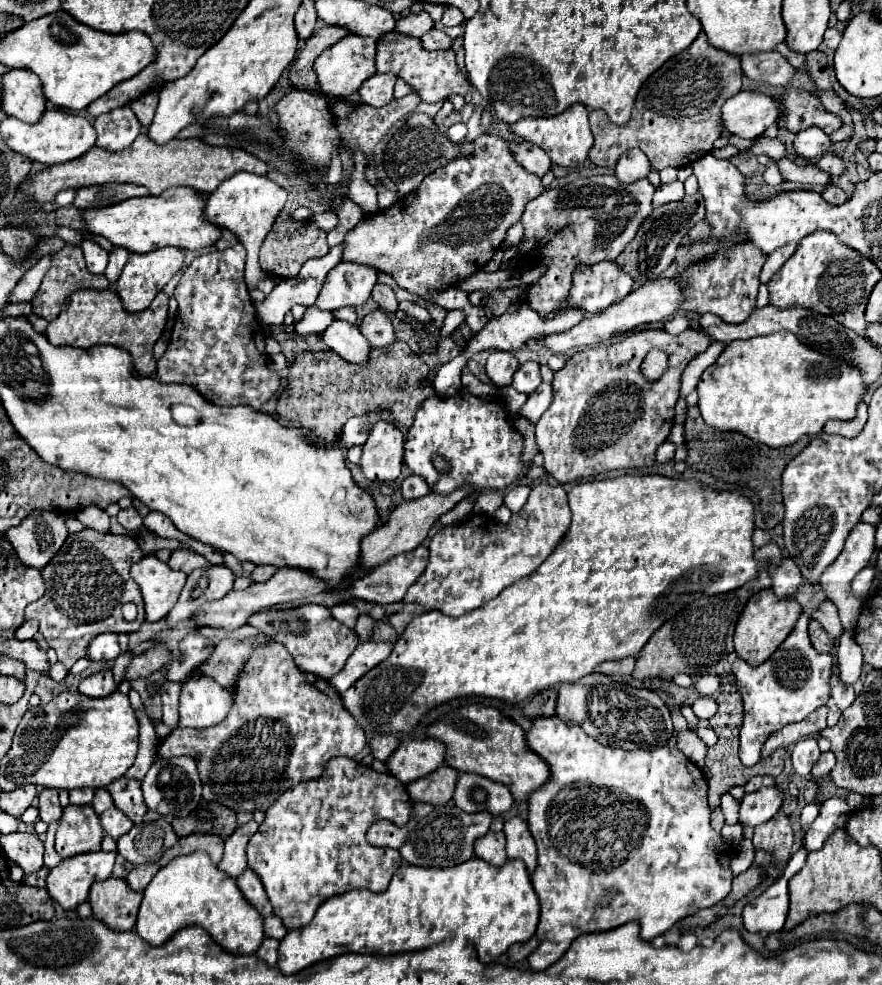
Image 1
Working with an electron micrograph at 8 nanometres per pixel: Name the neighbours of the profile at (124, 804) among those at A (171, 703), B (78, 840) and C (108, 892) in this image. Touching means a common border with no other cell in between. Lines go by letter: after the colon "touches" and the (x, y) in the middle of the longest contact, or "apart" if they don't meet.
A: apart
B: apart
C: apart

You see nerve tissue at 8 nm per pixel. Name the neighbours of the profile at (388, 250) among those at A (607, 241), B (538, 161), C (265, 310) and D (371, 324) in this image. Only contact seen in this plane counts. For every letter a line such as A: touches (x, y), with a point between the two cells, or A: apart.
A: touches (528, 202)
B: touches (520, 163)
C: touches (343, 250)
D: apart

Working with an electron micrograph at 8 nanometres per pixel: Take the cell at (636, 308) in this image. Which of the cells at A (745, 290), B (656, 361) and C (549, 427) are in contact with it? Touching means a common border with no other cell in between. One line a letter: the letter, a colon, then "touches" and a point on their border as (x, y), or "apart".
A: touches (680, 291)
B: apart
C: touches (610, 340)

